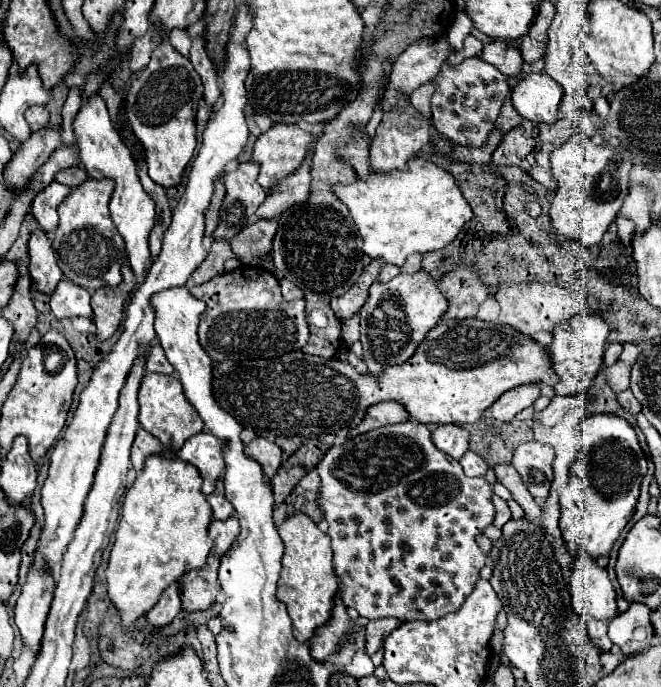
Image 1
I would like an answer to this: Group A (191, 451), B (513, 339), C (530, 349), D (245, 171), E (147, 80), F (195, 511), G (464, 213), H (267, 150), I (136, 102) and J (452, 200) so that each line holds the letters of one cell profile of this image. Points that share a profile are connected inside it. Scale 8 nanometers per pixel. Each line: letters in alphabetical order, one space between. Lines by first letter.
A
B C
D
E I
F
G J
H

